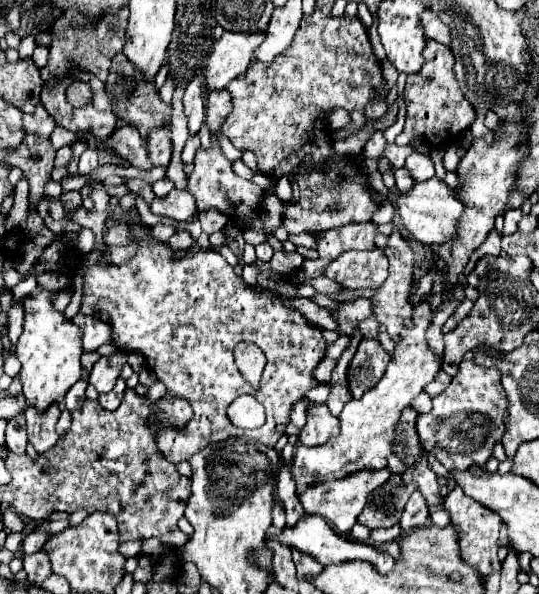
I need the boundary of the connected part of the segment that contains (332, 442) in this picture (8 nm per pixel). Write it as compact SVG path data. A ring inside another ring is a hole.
M420 302L412 312L414 326L410 326L406 332L400 334L400 342L396 344L396 348L390 356L390 362L388 362L388 368L386 368L382 380L374 388L370 388L360 400L350 400L344 406L344 410L340 412L338 420L340 420L342 426L340 426L338 436L332 436L332 438L328 438L326 444L320 444L320 446L314 446L314 448L306 448L302 444L296 446L296 452L294 452L294 458L292 458L292 468L290 468L292 478L296 482L296 494L302 494L302 490L312 486L314 482L346 478L346 476L360 472L360 470L382 470L382 468L386 468L386 458L388 458L388 454L392 454L394 426L398 424L402 410L406 406L410 406L410 402L424 390L424 386L428 382L434 380L434 376L440 370L440 358L436 354L430 354L430 348L426 346L426 336L424 336L426 326L430 326L430 318L432 318L432 312L430 312L428 302Z

